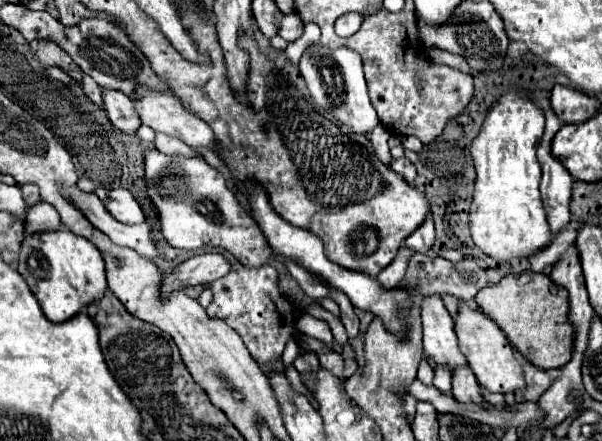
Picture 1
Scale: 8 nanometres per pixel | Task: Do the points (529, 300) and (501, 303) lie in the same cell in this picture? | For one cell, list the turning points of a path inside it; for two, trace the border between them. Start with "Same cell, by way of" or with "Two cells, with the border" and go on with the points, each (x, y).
Same cell, by way of (515, 308)

